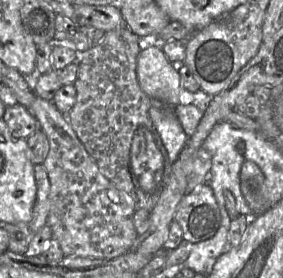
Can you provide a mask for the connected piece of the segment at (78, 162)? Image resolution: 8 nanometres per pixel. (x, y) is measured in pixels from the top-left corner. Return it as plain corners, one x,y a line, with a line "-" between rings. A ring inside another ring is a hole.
35,96
31,106
26,109
36,118
39,124
38,130
43,131
49,141
49,153
43,163
50,183
47,225
52,231
53,239
59,242
64,257
115,259
128,252
139,236
133,223
135,207
131,197
117,189
100,173
97,164
78,139
66,115
59,112
52,101

